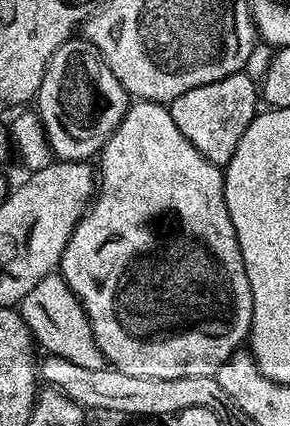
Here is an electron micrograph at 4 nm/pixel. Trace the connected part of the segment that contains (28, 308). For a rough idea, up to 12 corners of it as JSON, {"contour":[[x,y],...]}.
{"contour":[[59,272],[18,304],[41,351],[81,368],[104,354]]}

